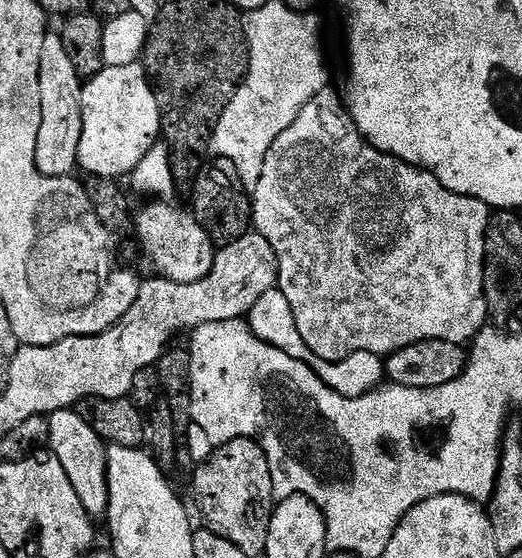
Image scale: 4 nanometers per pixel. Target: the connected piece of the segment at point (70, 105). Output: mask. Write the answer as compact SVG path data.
M53 36L42 49L39 63L39 86L42 96L42 125L38 131L35 148L35 165L47 178L71 176L79 161L78 145L82 137L81 91L84 83L74 63L64 48L63 38Z

